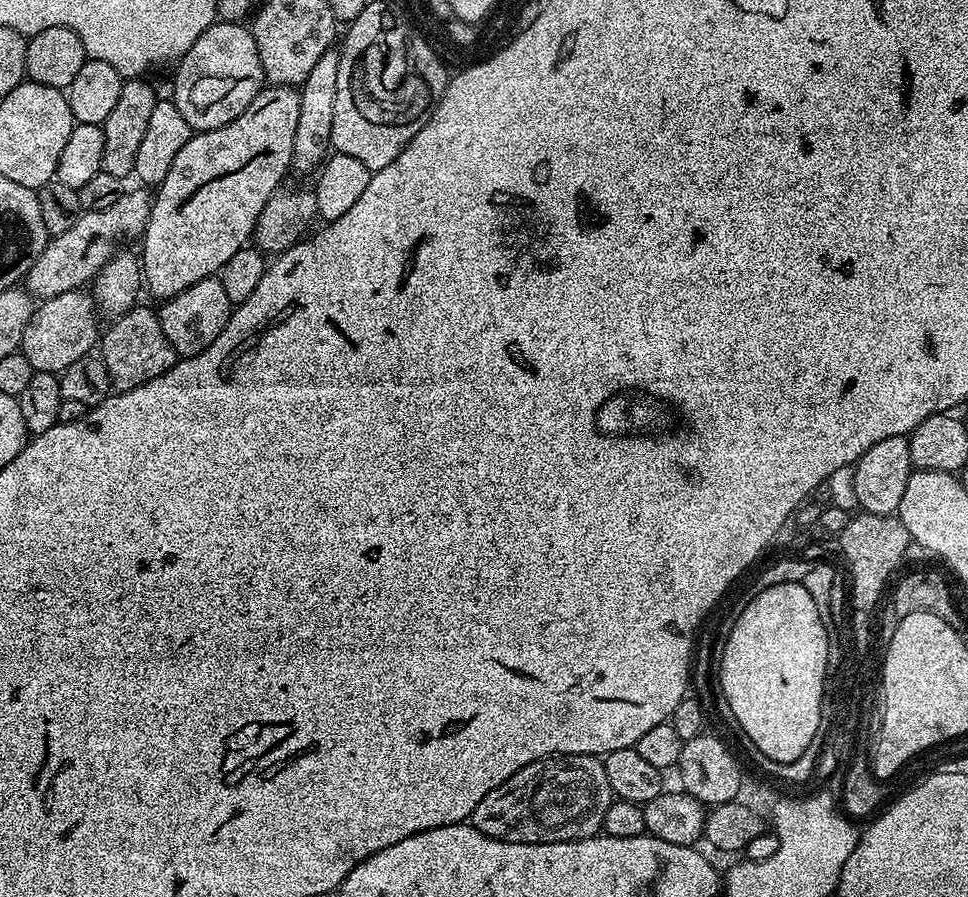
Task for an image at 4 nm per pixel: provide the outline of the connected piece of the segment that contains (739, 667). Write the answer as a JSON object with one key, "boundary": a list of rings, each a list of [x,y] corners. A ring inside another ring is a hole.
{"boundary":[[[804,583],[797,584],[784,584],[784,585],[774,585],[770,586],[768,589],[764,589],[761,592],[756,592],[755,595],[749,599],[749,606],[746,610],[742,610],[742,619],[740,619],[740,625],[734,626],[732,631],[732,641],[726,644],[726,650],[722,654],[722,670],[720,671],[720,681],[722,682],[722,690],[724,691],[724,697],[728,703],[728,708],[734,714],[734,718],[738,722],[740,731],[745,732],[748,736],[750,742],[752,743],[752,748],[755,749],[757,753],[766,754],[768,756],[776,756],[776,760],[792,760],[792,756],[797,756],[800,754],[800,748],[804,748],[804,744],[808,744],[808,740],[812,740],[812,731],[818,727],[819,724],[819,712],[818,705],[820,704],[820,693],[817,686],[820,684],[820,676],[827,674],[827,632],[824,629],[824,624],[822,618],[819,616],[818,606],[814,606],[814,598],[810,598],[810,590],[806,590]]]}

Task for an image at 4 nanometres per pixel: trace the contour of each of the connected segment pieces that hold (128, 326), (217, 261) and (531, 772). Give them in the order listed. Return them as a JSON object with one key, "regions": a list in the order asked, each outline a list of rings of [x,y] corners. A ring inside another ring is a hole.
{"regions":[[[[133,306],[130,311],[115,317],[98,340],[98,355],[116,392],[129,392],[166,374],[178,359],[174,346],[170,346],[170,338],[162,334],[159,315],[153,309],[151,312],[140,307]]],[[[265,86],[238,118],[221,128],[212,128],[208,133],[197,131],[186,146],[178,150],[166,178],[155,189],[150,218],[142,237],[142,284],[146,292],[157,296],[157,301],[169,300],[194,286],[194,282],[216,276],[220,268],[253,239],[266,202],[285,183],[284,175],[289,175],[292,167],[299,97],[296,88]]],[[[546,756],[530,762],[502,786],[490,790],[478,806],[474,806],[470,823],[482,834],[511,844],[553,844],[563,840],[585,840],[603,829],[606,810],[610,810],[614,797],[610,781],[606,779],[604,762],[598,756]]]]}

